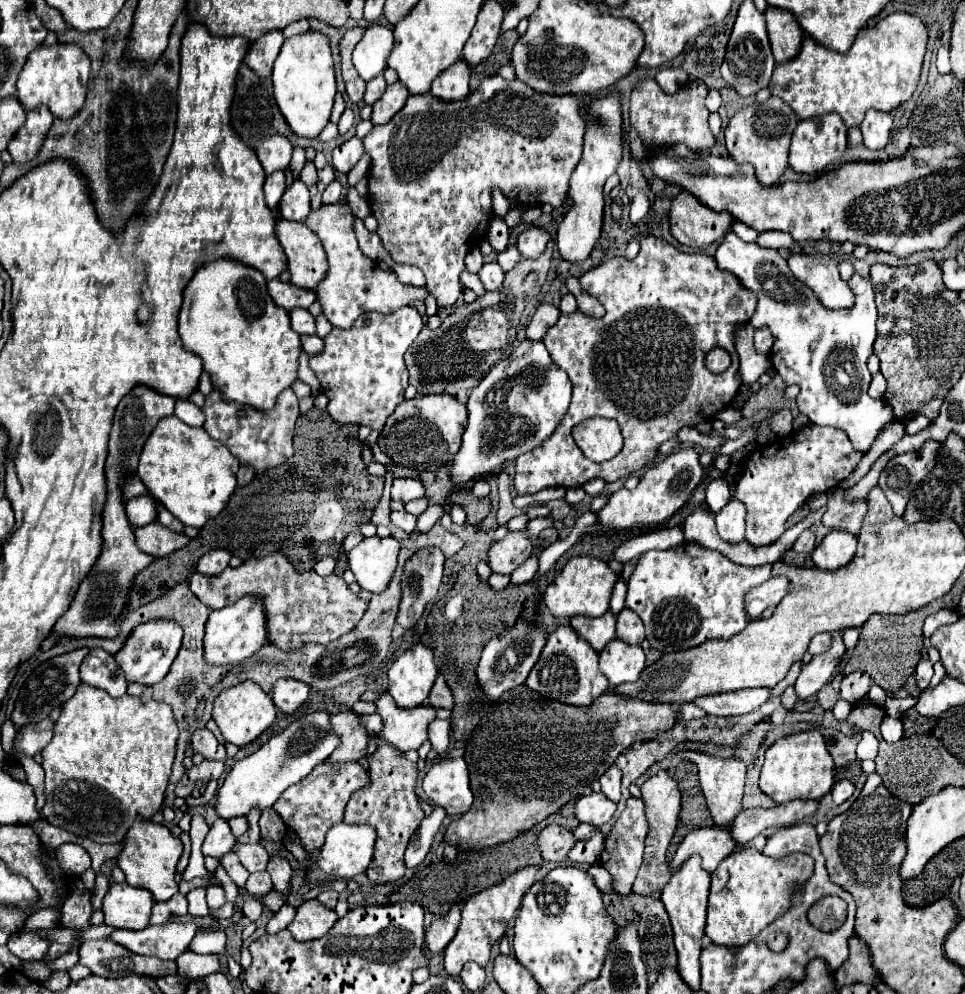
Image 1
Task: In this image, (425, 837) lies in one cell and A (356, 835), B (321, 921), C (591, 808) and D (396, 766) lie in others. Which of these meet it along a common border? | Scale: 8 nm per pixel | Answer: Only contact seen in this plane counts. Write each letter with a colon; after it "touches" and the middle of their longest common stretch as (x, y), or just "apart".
A: apart
B: apart
C: apart
D: touches (408, 843)

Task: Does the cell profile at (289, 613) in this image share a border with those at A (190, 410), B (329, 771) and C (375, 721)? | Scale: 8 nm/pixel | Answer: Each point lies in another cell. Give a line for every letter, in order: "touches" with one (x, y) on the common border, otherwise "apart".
A: apart
B: apart
C: apart

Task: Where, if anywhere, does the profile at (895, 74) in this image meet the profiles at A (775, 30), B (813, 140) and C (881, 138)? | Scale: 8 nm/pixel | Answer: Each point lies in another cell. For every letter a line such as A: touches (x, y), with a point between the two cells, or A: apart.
A: touches (796, 54)
B: touches (825, 113)
C: touches (873, 108)

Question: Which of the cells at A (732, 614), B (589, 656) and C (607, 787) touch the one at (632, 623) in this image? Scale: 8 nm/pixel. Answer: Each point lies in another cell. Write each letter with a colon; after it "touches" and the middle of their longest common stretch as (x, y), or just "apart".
A: touches (638, 617)
B: apart
C: apart

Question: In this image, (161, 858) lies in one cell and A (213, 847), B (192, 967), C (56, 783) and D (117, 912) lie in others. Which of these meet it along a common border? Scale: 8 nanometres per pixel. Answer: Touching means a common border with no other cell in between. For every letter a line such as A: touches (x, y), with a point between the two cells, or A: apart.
A: apart
B: apart
C: touches (133, 823)
D: touches (141, 887)

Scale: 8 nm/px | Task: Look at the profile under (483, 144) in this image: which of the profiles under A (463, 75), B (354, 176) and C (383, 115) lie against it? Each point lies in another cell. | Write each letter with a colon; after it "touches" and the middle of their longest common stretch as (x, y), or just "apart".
A: touches (447, 99)
B: touches (370, 163)
C: touches (394, 114)

